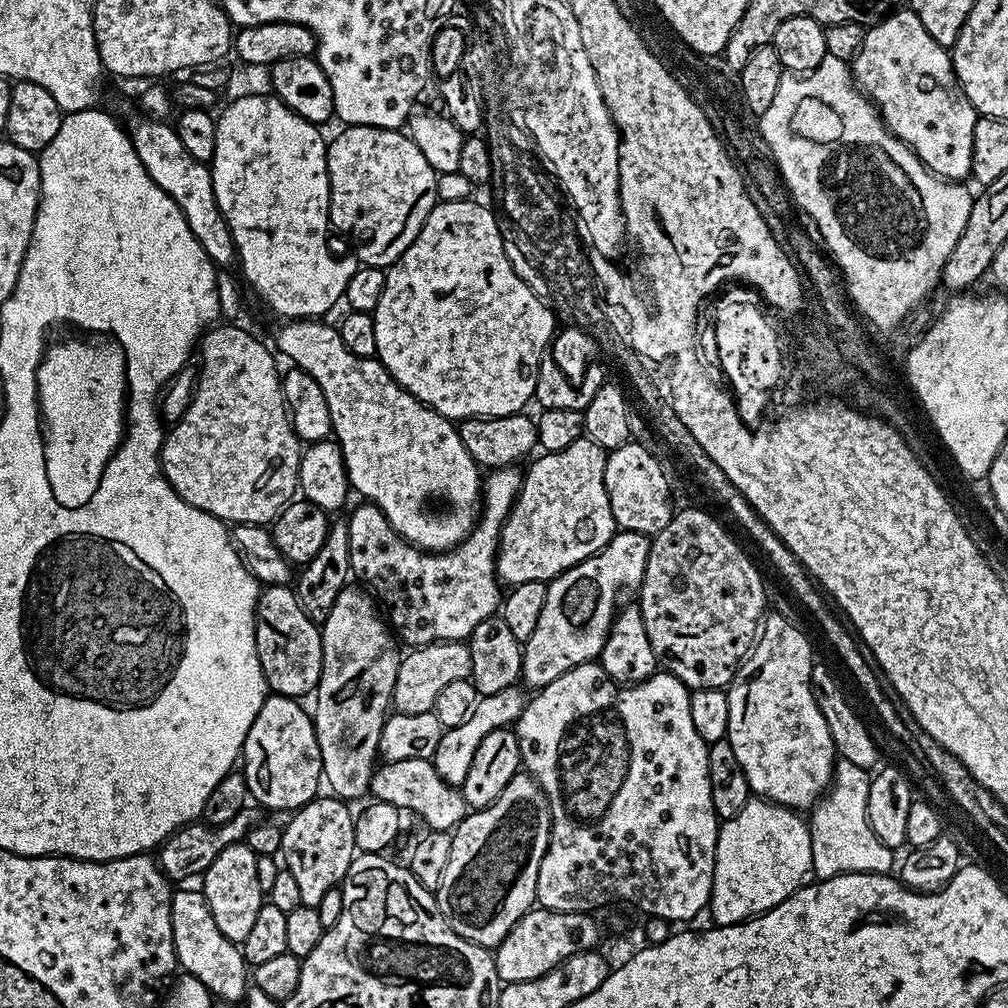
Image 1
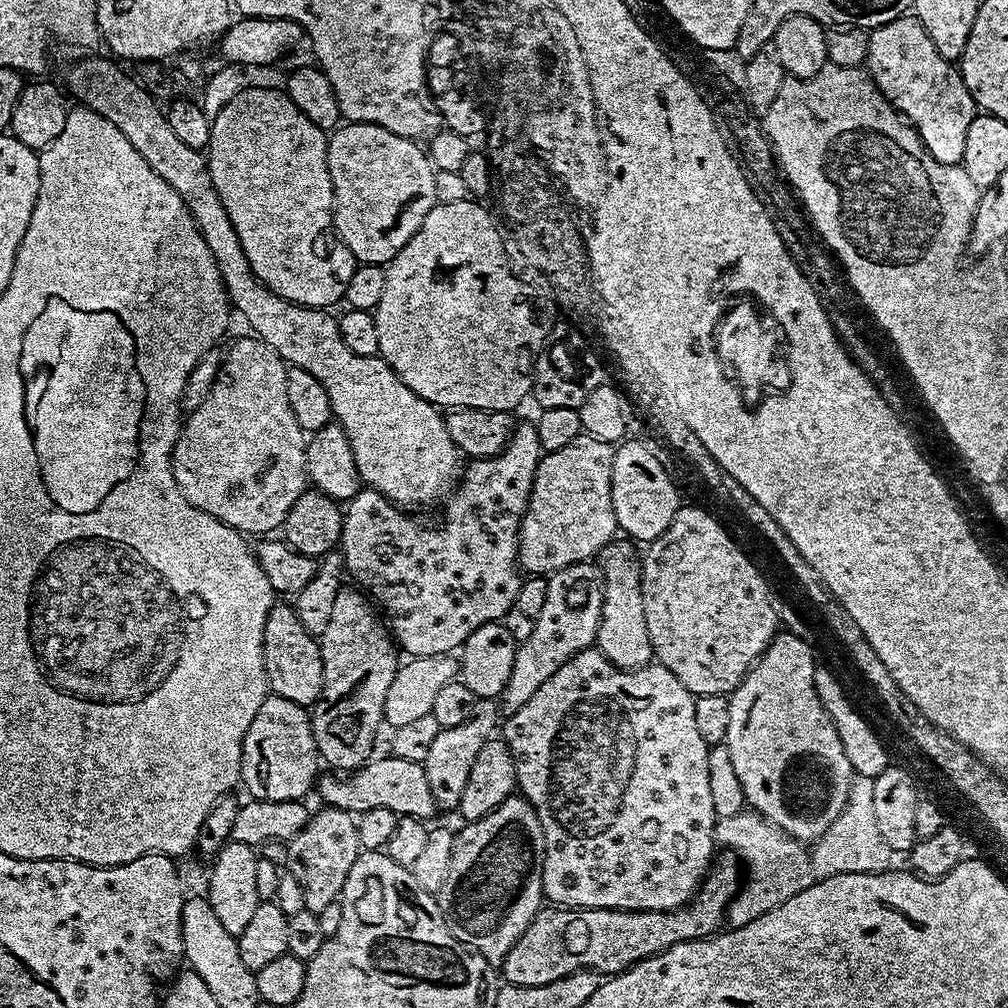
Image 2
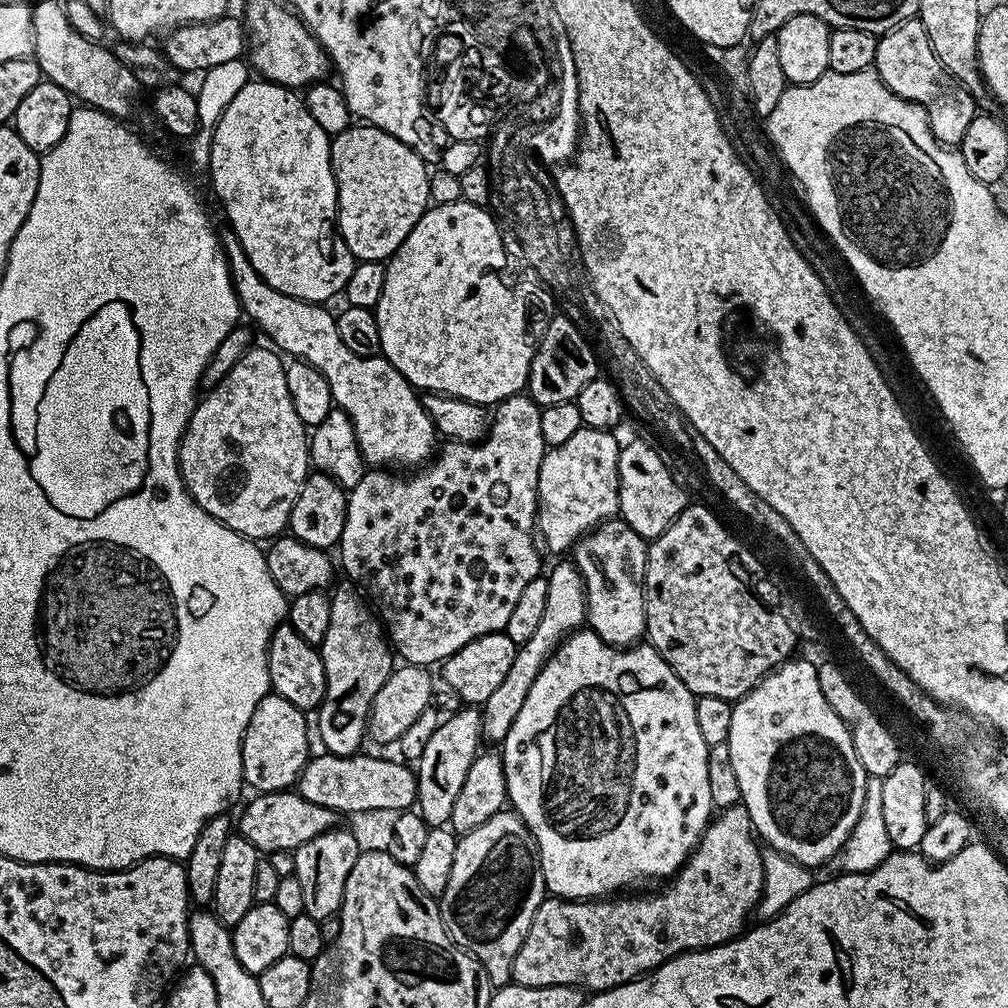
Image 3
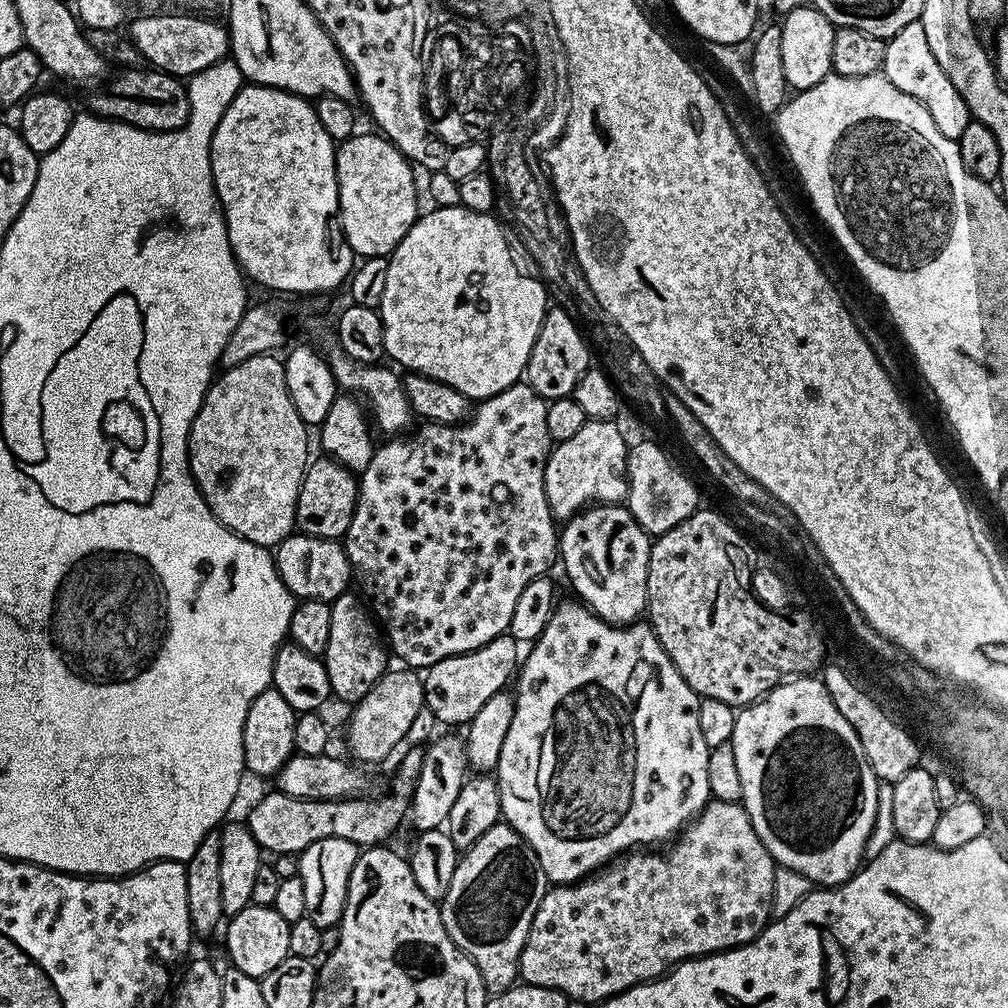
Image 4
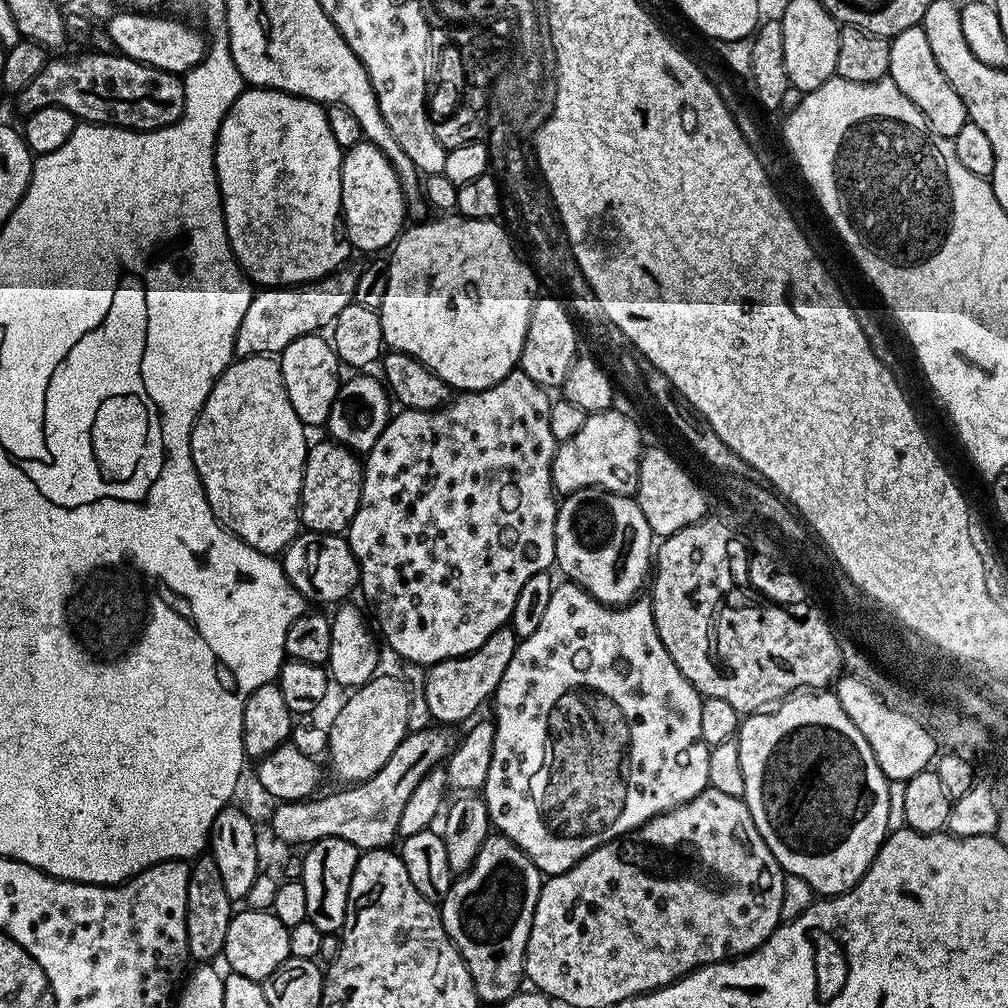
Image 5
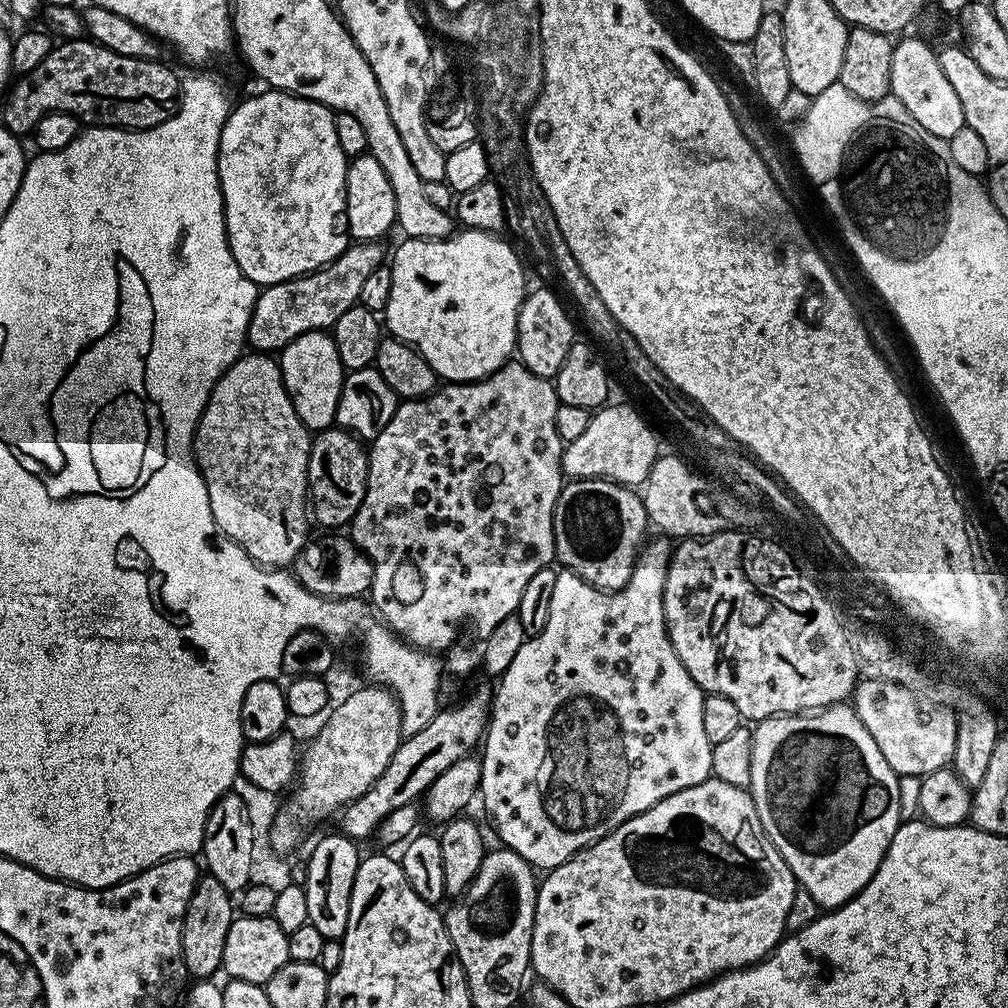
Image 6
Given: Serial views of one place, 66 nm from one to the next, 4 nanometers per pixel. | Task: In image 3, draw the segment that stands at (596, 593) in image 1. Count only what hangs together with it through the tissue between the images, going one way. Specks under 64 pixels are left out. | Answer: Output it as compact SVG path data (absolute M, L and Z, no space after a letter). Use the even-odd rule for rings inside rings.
M575 563L554 565L552 573L547 573L546 579L546 611L542 613L542 622L538 622L538 630L534 630L534 635L525 644L517 647L514 663L510 665L506 679L482 705L480 731L485 741L503 742L506 734L510 734L510 726L514 726L514 718L518 718L518 710L522 710L522 702L526 702L526 694L530 694L530 686L534 678L538 678L542 666L552 657L561 640L585 623L588 615L588 596L584 593L584 580L580 577Z

